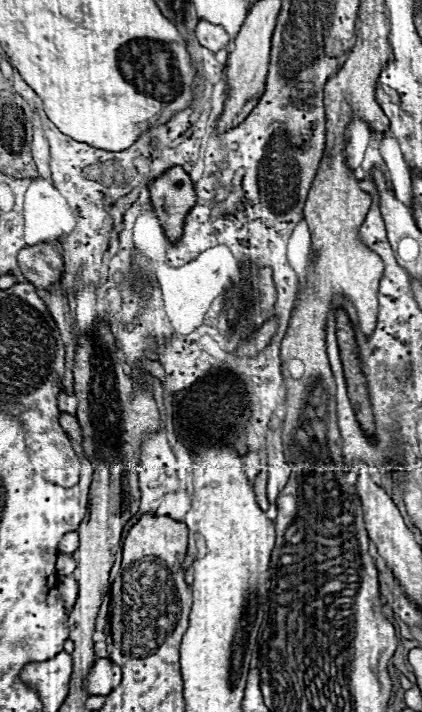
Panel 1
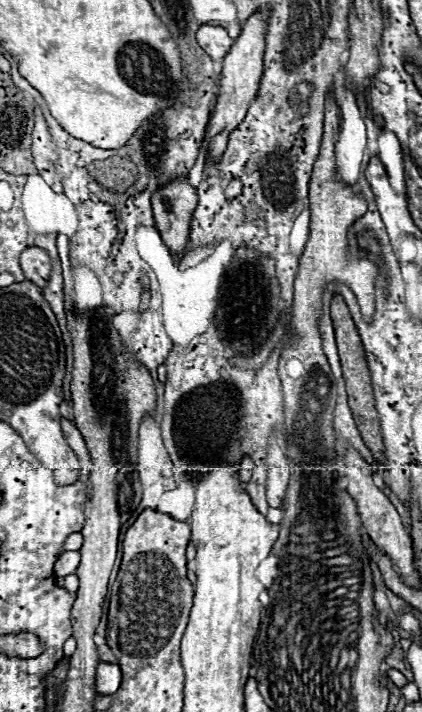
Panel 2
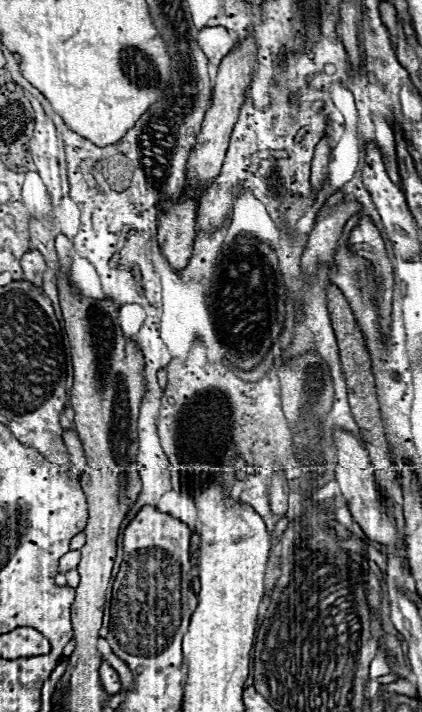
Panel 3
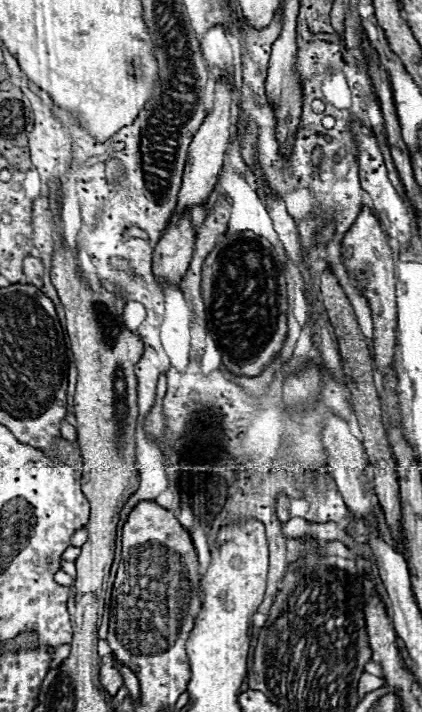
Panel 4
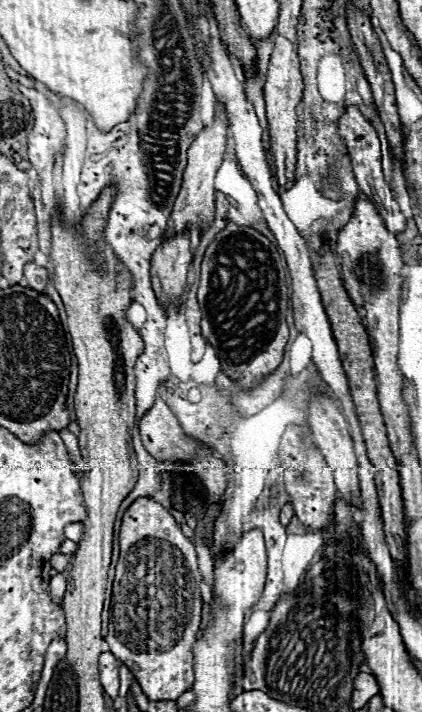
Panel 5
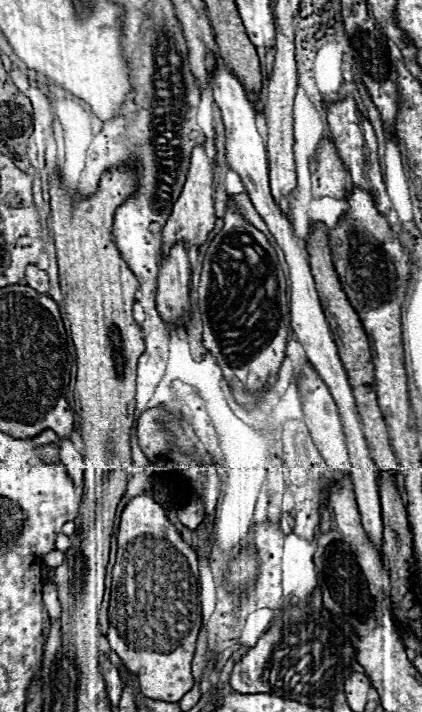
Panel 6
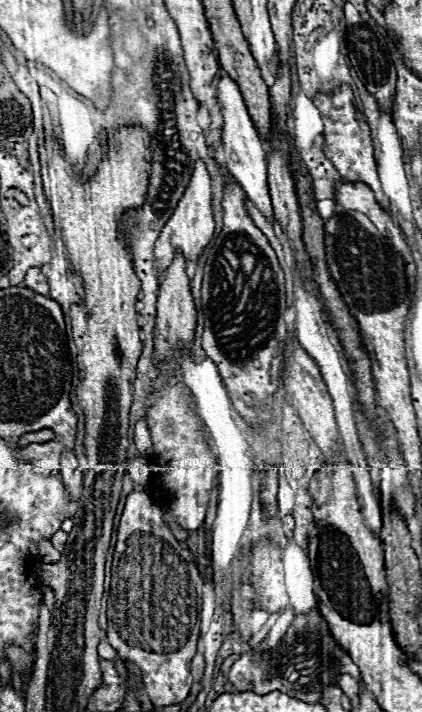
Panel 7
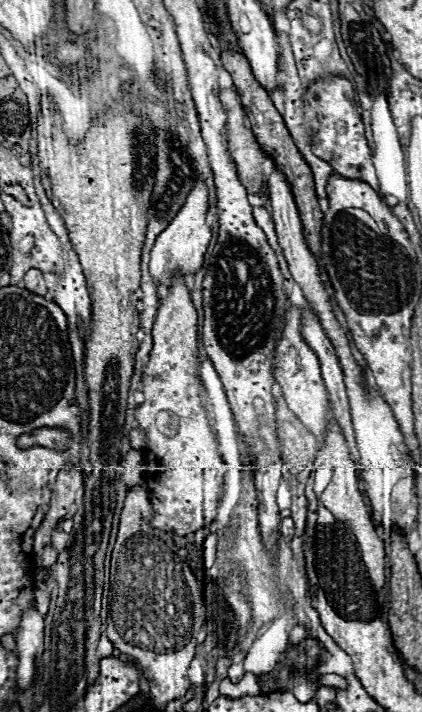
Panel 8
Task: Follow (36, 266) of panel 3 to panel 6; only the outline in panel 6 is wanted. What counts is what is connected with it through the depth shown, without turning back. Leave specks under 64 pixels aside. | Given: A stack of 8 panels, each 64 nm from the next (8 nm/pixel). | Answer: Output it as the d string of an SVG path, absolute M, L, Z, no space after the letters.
M30 264L30 266L26 268L26 284L28 284L30 288L34 288L36 292L44 294L44 292L48 292L48 274L46 274L44 270L40 270L38 266Z

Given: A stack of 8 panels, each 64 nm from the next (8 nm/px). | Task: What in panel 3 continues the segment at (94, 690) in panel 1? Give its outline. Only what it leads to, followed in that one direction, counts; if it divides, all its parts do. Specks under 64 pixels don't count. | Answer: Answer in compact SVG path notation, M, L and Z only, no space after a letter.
M102 662L102 666L100 666L100 682L102 682L102 686L108 694L118 694L120 692L118 674L108 662Z

